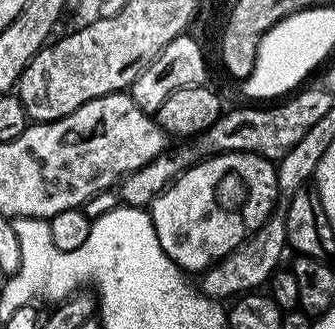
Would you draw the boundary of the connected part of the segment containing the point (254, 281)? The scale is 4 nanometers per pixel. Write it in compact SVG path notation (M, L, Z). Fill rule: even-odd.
M270 216L258 230L246 238L237 250L232 250L216 266L209 267L200 275L199 289L209 298L218 300L236 299L264 287L273 271L282 265L281 257L287 254L287 228L284 217Z

